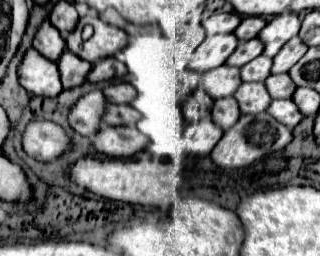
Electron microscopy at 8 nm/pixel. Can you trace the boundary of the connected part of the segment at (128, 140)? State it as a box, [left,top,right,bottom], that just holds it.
[91,126,147,158]

